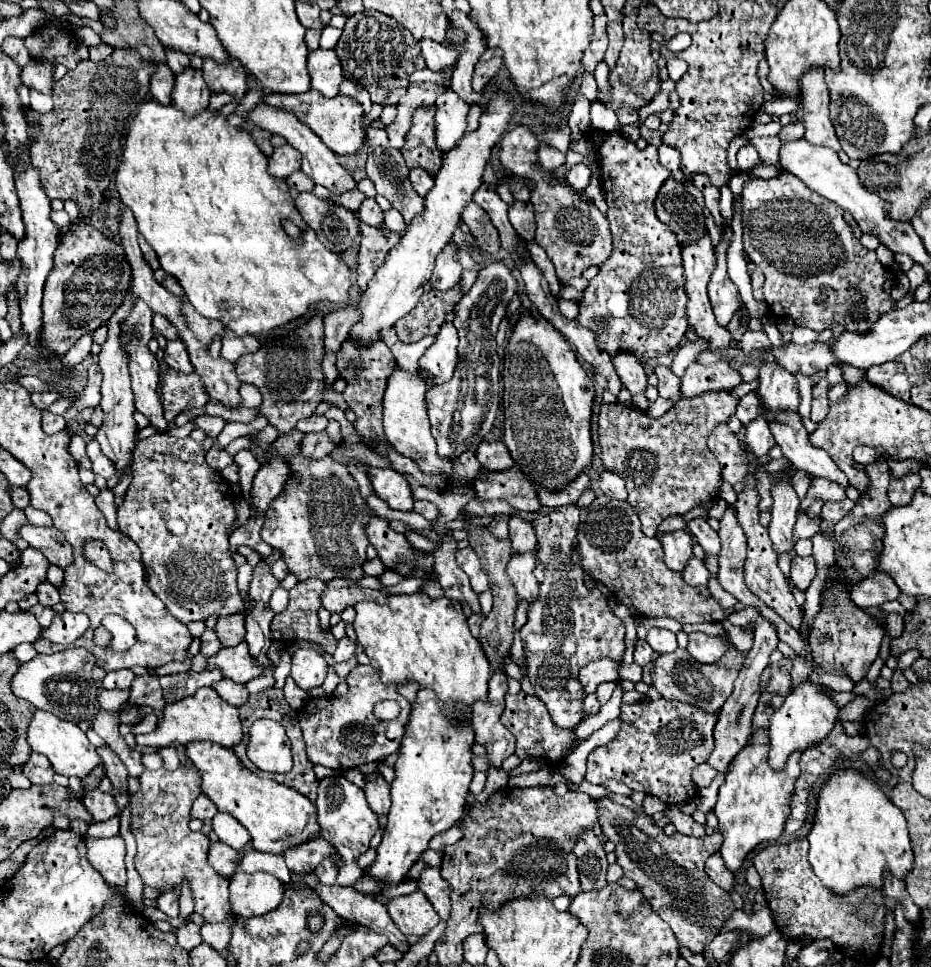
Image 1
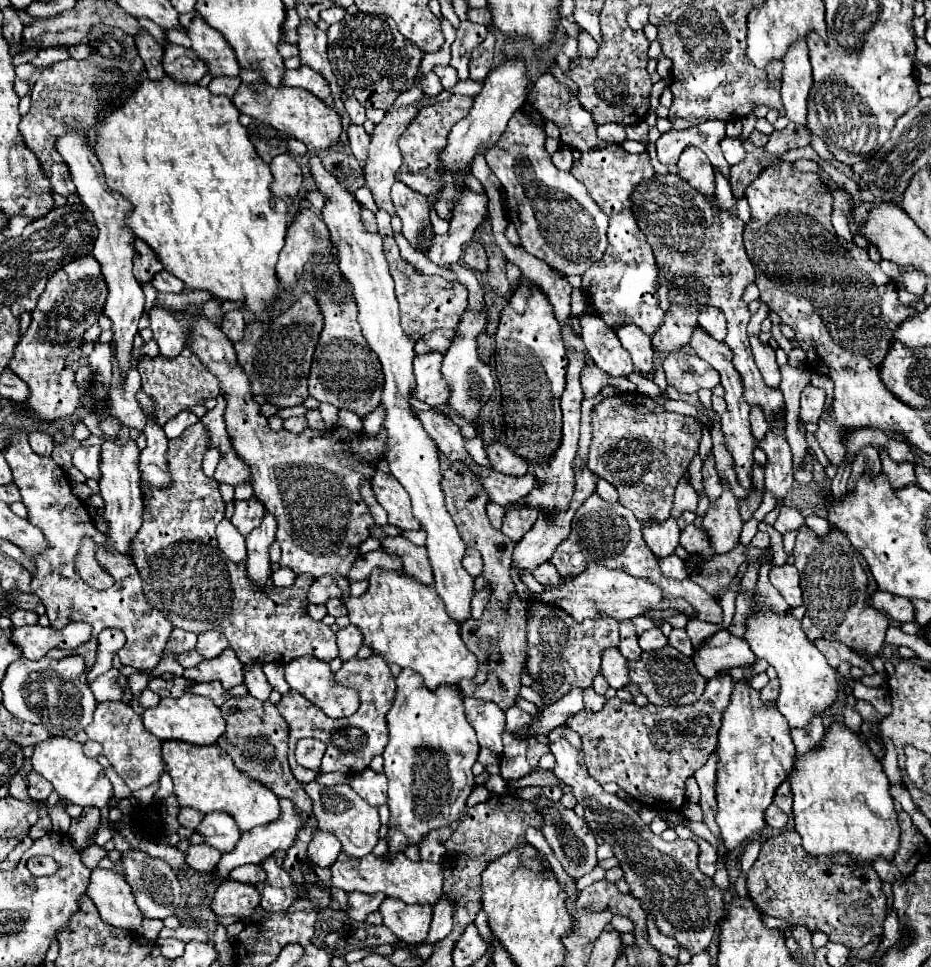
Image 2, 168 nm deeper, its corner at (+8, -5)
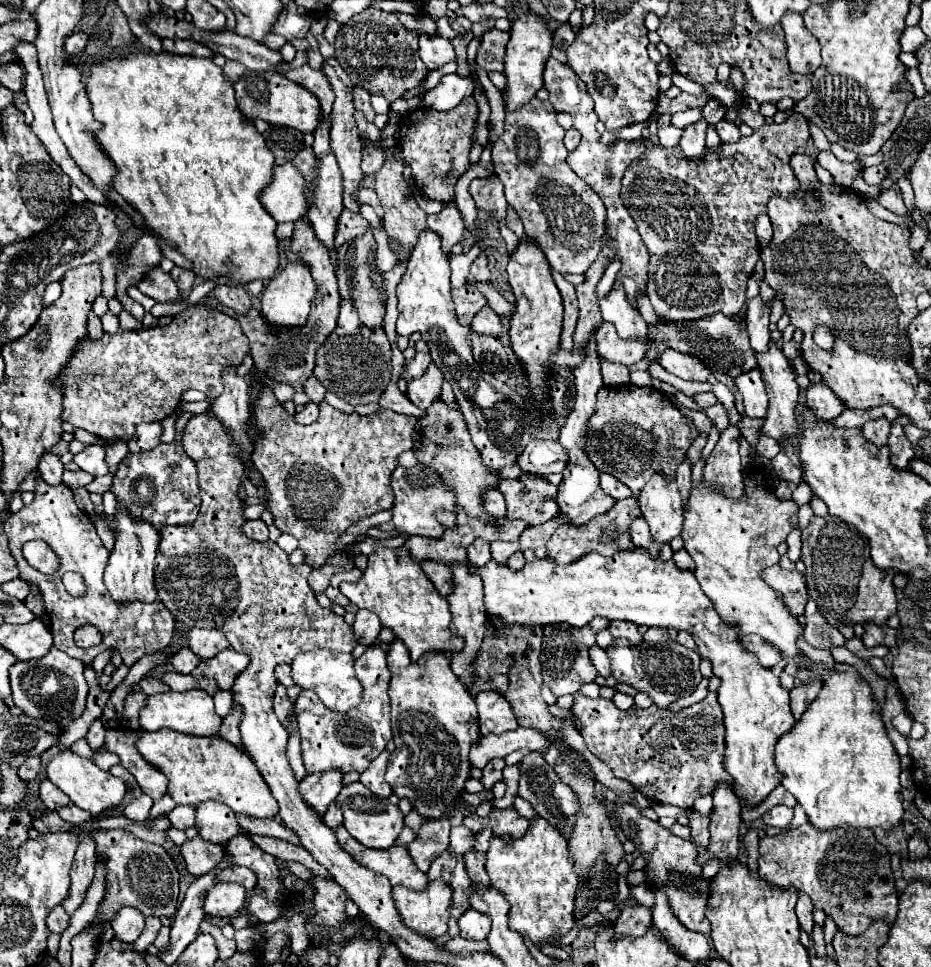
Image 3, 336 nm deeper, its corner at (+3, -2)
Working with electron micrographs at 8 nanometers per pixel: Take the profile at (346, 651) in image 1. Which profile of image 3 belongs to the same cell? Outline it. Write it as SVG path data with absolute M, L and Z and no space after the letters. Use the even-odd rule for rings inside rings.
M360 609L356 613L356 621L352 625L352 631L354 631L354 637L356 637L356 641L360 645L370 647L376 641L380 629L382 629L380 627L380 619L376 619L376 615L372 615L372 611Z

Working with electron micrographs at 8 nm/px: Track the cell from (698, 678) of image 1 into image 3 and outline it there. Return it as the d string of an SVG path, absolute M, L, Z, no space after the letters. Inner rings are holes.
M616 639L608 649L608 657L612 663L612 675L618 683L628 683L636 691L646 693L660 709L668 709L670 703L680 697L690 695L702 679L700 673L700 655L676 641L664 643L642 643L640 647L632 647L626 639Z

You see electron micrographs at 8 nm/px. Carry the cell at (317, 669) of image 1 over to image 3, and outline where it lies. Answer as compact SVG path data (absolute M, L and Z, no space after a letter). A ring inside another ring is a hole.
M314 649L302 653L292 663L292 679L302 689L312 689L320 701L338 713L348 713L360 705L362 699L362 683L354 673L354 657L350 653L334 653L324 649Z

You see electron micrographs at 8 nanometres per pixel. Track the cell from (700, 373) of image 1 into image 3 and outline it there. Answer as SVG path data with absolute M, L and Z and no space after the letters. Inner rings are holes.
M666 349L660 357L658 363L672 375L686 379L686 381L708 381L710 369L696 357L688 353L680 353L676 349Z

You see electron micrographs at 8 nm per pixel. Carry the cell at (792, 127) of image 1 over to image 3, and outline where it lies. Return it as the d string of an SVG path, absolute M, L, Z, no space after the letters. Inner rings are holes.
M792 115L780 125L764 125L750 137L740 137L740 143L724 143L720 151L708 149L704 153L704 159L684 159L684 155L680 155L680 147L676 151L664 151L664 147L658 145L630 163L622 179L620 199L636 221L642 241L650 251L648 299L660 321L686 323L706 317L706 313L722 311L734 323L744 323L746 283L760 259L754 219L760 211L766 209L766 203L774 195L774 189L782 197L798 191L800 185L796 183L788 163L798 147L806 147L808 141L808 121L802 115Z

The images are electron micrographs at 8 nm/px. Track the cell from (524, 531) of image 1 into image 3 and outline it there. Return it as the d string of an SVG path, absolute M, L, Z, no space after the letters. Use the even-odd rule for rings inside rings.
M526 475L520 479L502 479L498 489L504 493L508 519L520 519L528 525L540 525L558 515L556 507L556 485Z

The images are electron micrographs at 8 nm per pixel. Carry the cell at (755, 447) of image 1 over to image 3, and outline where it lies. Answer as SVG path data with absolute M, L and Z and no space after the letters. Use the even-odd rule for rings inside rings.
M752 369L748 373L742 373L740 377L736 377L734 383L736 383L736 389L744 397L746 415L750 419L764 419L766 407L768 407L768 395L766 395L766 389L764 389L760 369Z

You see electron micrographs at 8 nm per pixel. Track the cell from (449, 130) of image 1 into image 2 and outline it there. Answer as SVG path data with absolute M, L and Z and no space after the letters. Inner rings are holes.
M427 72L421 80L421 88L423 88L423 94L427 96L437 96L439 92L443 92L443 86L439 82L439 76L435 72Z

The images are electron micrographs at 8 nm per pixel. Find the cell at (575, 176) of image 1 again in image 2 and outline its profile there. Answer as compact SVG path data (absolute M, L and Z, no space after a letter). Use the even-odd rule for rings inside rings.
M567 145L561 146L559 152L555 152L551 158L553 164L560 170L570 171L573 167L572 152Z

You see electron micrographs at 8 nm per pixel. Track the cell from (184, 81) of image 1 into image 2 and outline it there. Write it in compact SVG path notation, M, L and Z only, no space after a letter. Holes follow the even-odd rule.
M165 42L163 68L169 76L173 76L179 82L197 82L207 72L207 66L203 66L203 60L195 58L195 50L175 46L171 42Z

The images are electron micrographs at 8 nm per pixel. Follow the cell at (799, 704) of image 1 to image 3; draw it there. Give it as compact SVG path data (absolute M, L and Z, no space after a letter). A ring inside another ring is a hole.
M744 471L744 483L746 495L740 501L726 499L704 481L692 487L684 511L684 549L694 559L694 575L722 621L736 627L740 635L760 635L780 651L786 663L796 663L802 669L806 657L798 647L798 637L804 633L804 625L788 611L788 607L784 607L776 591L760 577L762 569L778 563L780 555L776 547L786 541L792 531L790 517L794 517L799 508L794 501L780 501L768 493L762 475Z

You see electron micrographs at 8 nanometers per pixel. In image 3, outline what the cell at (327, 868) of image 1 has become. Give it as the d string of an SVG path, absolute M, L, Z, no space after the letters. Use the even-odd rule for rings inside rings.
M332 803L322 819L324 819L324 825L326 827L330 827L332 831L336 831L338 827L342 827L342 811L340 811L340 807Z

